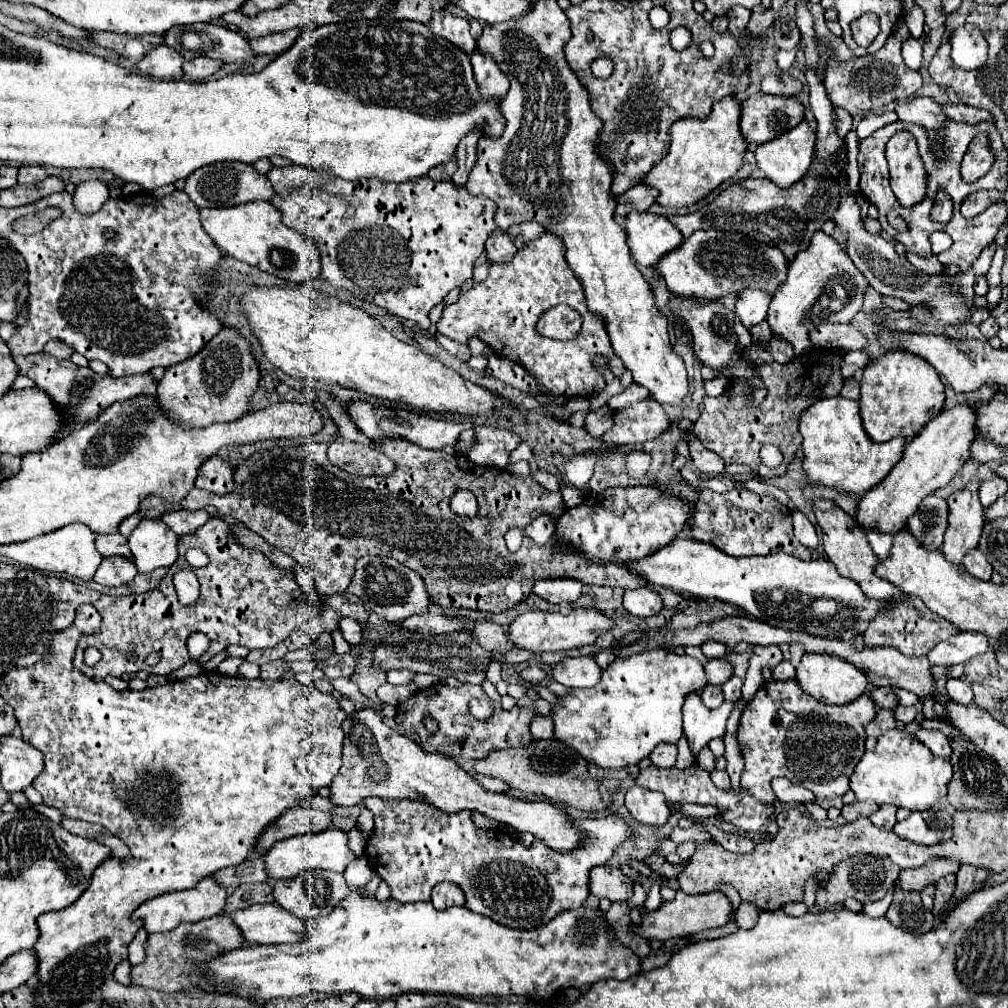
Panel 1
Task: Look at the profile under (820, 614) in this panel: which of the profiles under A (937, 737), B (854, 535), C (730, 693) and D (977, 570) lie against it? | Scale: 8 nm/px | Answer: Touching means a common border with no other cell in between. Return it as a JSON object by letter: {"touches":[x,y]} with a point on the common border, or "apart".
{"A":"apart","B":{"touches":[855,583]},"C":"apart","D":"apart"}

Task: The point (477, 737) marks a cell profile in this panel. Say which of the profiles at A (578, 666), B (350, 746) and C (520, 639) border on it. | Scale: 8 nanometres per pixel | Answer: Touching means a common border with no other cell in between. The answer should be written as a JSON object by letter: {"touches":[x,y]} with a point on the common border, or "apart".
{"A":"apart","B":{"touches":[445,754]},"C":"apart"}

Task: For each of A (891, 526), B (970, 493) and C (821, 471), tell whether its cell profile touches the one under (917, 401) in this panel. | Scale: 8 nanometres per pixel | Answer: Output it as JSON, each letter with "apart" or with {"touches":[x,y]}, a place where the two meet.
{"A":{"touches":[925,423]},"B":"apart","C":{"touches":[869,435]}}

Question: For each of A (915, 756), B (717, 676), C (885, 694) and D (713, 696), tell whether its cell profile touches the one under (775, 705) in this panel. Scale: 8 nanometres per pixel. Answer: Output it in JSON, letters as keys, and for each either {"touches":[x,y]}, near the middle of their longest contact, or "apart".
{"A":{"touches":[854,769]},"B":"apart","C":{"touches":[872,701]},"D":"apart"}

